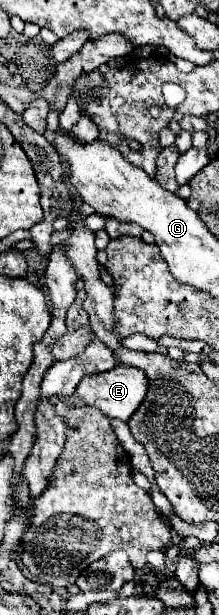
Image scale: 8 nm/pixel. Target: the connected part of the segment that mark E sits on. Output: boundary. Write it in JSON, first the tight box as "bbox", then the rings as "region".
{"bbox":[76,364,148,422],"region":[[[120,364],[108,372],[102,372],[102,374],[92,374],[88,378],[84,378],[76,388],[76,394],[84,404],[92,404],[92,406],[100,408],[106,416],[118,418],[124,422],[144,402],[146,392],[148,392],[148,378],[144,376],[144,372],[140,372],[138,368],[132,368],[132,366],[124,366],[124,364]]]}

